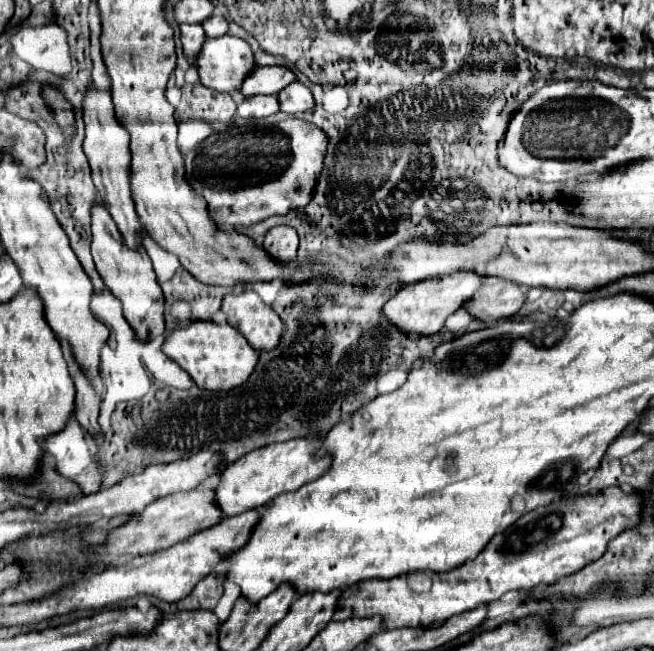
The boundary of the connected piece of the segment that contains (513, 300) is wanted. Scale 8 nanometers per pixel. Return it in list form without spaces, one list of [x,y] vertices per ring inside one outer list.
[[[489,278],[485,280],[485,288],[481,288],[481,292],[477,292],[477,296],[471,300],[471,304],[465,304],[465,308],[475,318],[491,324],[515,316],[523,302],[525,292],[519,284],[501,278]]]

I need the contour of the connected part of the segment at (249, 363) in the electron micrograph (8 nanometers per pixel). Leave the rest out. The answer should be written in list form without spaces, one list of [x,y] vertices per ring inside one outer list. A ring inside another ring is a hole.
[[[195,320],[185,330],[173,330],[163,342],[163,352],[175,360],[197,382],[199,388],[209,392],[227,392],[243,386],[259,362],[259,352],[251,348],[241,332],[229,324],[221,326],[205,320]]]

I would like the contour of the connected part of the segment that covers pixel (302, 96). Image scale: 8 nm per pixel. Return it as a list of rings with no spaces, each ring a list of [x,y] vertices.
[[[293,82],[287,88],[283,88],[279,92],[279,102],[281,102],[283,112],[295,114],[295,116],[315,110],[315,98],[311,90],[301,82]]]

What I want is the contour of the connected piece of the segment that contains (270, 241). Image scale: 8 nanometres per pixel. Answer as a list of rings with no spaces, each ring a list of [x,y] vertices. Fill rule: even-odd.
[[[275,226],[267,232],[263,248],[279,262],[293,262],[299,248],[297,232],[289,226]]]

